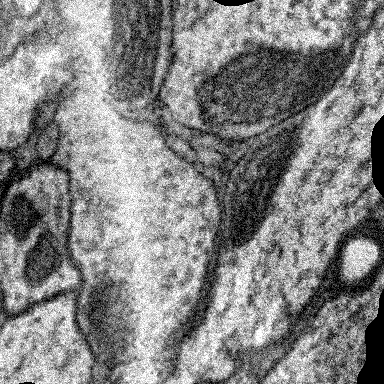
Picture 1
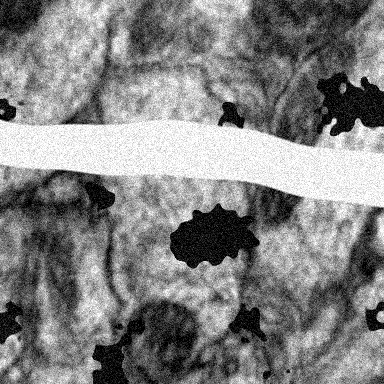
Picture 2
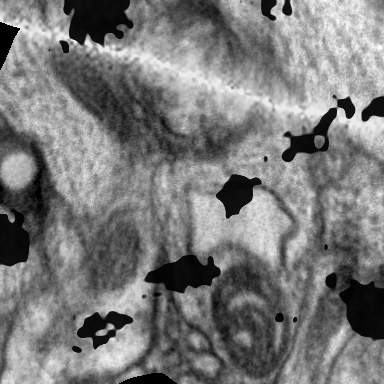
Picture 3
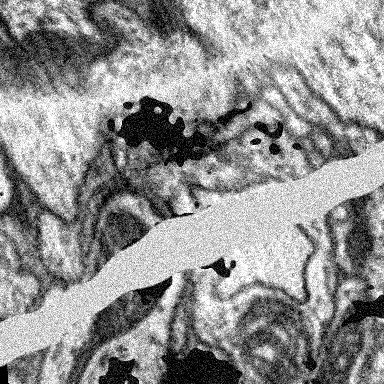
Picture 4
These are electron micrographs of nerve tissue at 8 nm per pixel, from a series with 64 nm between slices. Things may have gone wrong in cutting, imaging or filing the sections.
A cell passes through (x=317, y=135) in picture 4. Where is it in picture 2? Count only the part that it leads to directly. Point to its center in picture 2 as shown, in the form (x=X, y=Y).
(x=65, y=188)

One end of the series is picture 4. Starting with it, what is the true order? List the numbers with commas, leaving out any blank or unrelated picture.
4, 3, 2, 1

